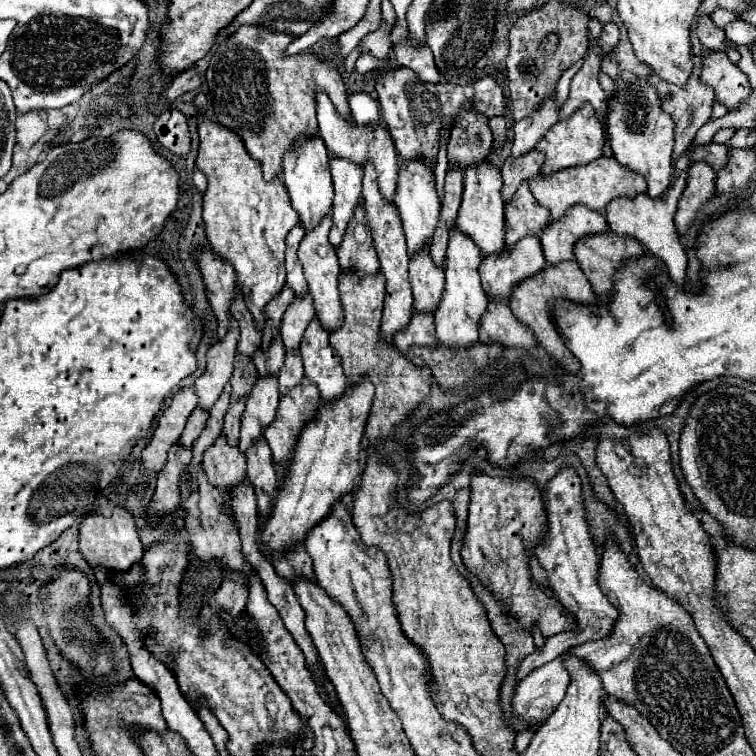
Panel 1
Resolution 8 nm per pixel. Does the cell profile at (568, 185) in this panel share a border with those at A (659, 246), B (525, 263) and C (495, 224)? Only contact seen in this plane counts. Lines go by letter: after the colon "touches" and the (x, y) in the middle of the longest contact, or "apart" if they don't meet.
A: touches (622, 195)
B: apart
C: apart

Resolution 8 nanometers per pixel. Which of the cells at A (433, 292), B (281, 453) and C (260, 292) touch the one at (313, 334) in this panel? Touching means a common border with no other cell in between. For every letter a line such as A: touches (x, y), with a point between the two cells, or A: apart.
A: apart
B: touches (316, 385)
C: apart

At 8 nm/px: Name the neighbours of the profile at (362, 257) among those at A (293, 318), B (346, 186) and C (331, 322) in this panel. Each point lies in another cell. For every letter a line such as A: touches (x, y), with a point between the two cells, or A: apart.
A: apart
B: touches (348, 222)
C: touches (338, 259)

